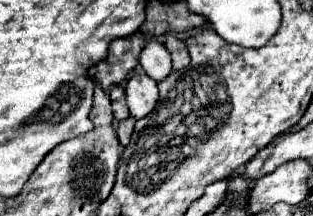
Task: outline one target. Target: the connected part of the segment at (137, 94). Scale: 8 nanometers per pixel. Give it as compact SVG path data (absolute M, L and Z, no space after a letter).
M134 74L126 84L126 102L134 118L148 116L158 104L158 84L146 74Z

